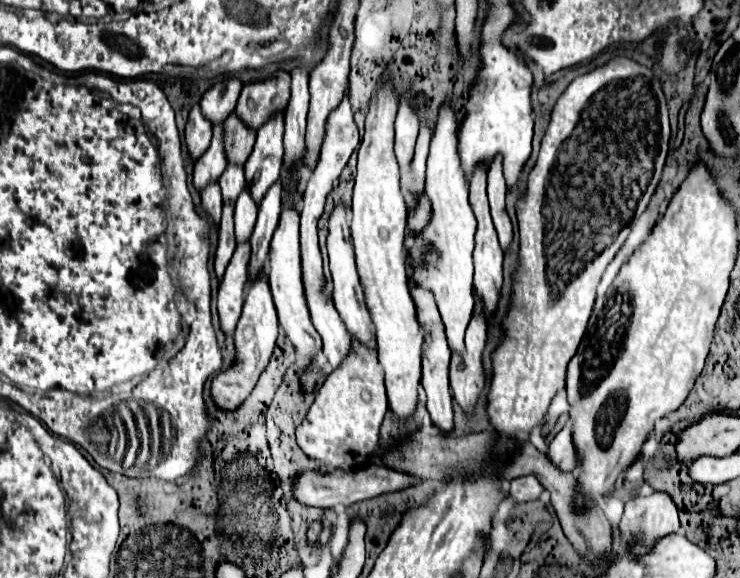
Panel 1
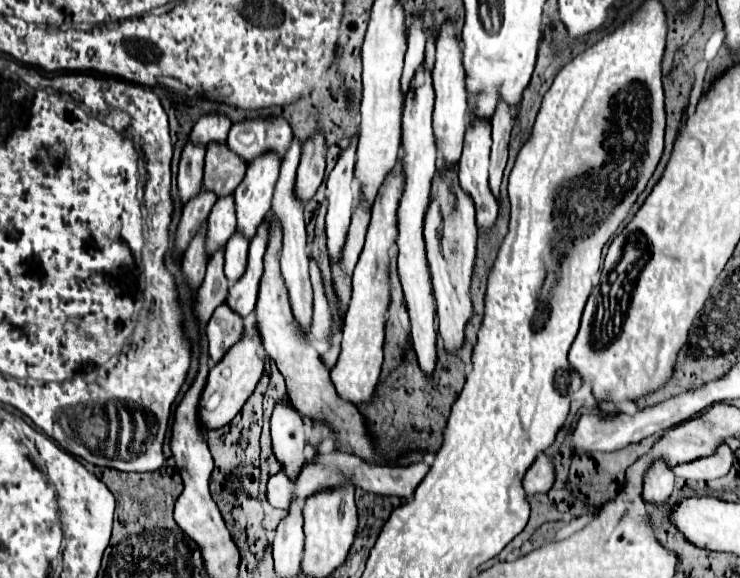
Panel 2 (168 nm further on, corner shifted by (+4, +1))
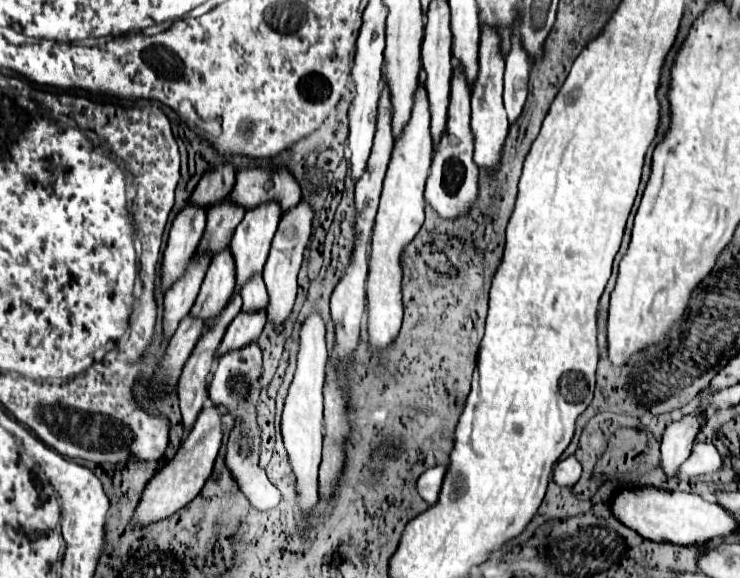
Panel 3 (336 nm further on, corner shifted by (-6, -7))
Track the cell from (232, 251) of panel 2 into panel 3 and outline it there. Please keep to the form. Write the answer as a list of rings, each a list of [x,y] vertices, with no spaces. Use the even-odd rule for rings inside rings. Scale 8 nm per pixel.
[[[254,274],[254,278],[250,278],[250,282],[246,282],[246,286],[242,286],[240,290],[244,306],[242,310],[266,310],[268,306],[268,294],[266,294],[266,286],[262,280],[262,274]]]

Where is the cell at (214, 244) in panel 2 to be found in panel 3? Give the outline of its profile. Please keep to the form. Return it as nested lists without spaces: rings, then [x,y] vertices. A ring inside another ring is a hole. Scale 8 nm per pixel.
[[[224,246],[212,256],[200,294],[192,306],[192,314],[200,316],[202,320],[212,318],[222,310],[232,292],[234,292],[234,256],[230,246]]]

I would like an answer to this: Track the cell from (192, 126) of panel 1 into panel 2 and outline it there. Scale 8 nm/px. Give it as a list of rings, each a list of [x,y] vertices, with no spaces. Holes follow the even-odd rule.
[[[192,142],[186,144],[182,158],[180,158],[180,168],[178,168],[178,196],[182,206],[196,198],[198,192],[202,190],[202,168],[204,168],[204,146],[192,146]]]

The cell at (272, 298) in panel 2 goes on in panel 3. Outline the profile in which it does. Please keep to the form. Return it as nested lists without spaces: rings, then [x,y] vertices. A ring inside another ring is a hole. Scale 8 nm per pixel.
[[[300,200],[298,206],[290,208],[282,216],[282,220],[278,224],[278,230],[276,230],[276,236],[272,240],[270,256],[268,256],[266,266],[264,266],[264,284],[266,284],[268,296],[270,296],[270,304],[268,304],[268,324],[272,324],[274,330],[282,328],[284,322],[292,314],[294,300],[296,300],[296,290],[298,290],[296,276],[300,272],[302,258],[304,258],[304,250],[306,250],[308,240],[310,240],[310,230],[312,230],[314,216],[316,216],[314,214],[314,208],[306,200]]]

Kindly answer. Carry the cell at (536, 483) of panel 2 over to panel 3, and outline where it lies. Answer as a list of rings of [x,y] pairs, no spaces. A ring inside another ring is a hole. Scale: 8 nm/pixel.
[[[570,456],[570,458],[560,460],[560,462],[556,464],[552,480],[554,480],[554,484],[558,484],[560,488],[572,488],[572,486],[578,482],[580,472],[582,472],[580,462],[578,462],[574,456]]]

